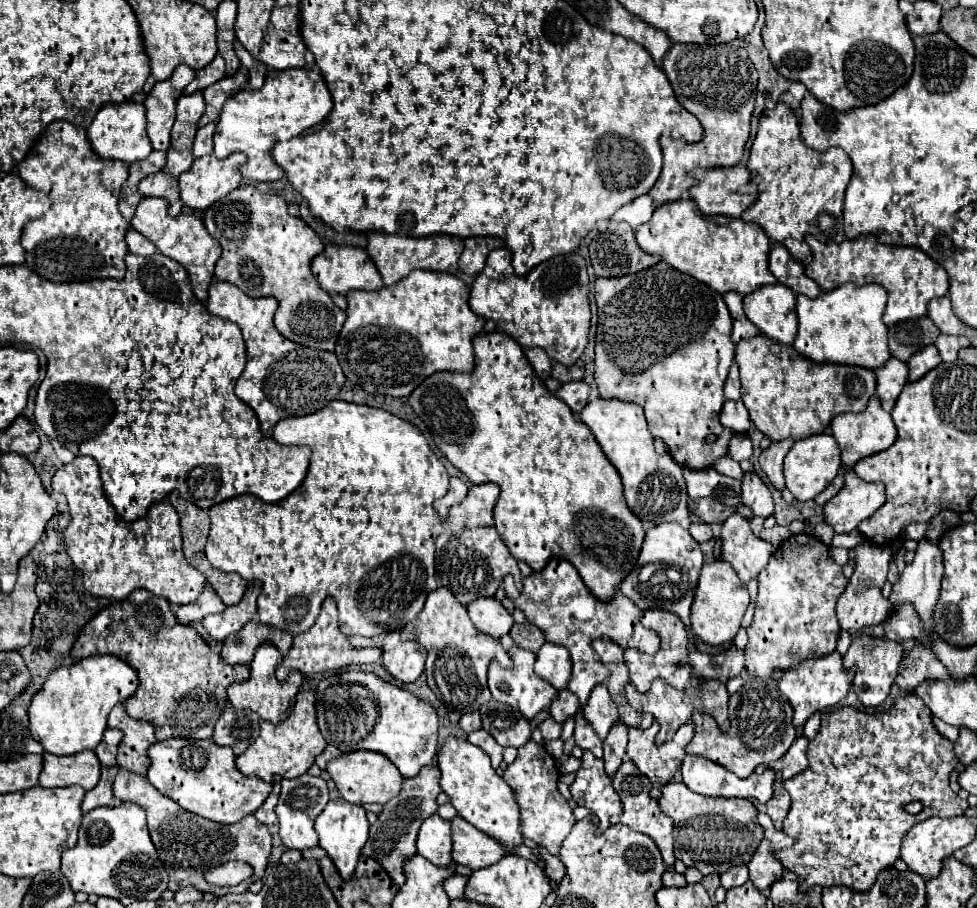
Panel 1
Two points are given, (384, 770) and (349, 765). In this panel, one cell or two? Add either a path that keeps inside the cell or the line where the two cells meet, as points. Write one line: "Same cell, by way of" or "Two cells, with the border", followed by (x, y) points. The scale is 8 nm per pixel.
Same cell, by way of (384, 775)

